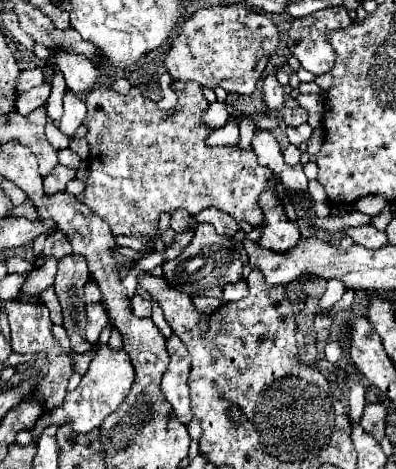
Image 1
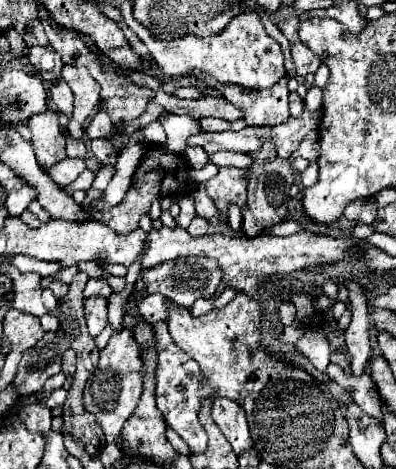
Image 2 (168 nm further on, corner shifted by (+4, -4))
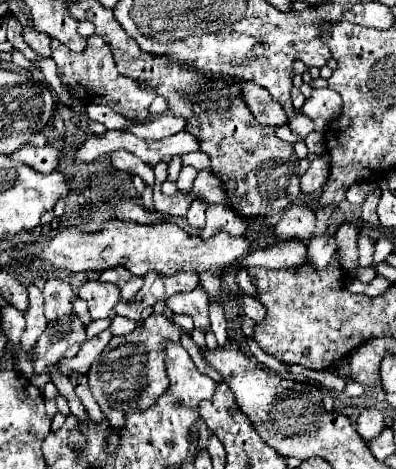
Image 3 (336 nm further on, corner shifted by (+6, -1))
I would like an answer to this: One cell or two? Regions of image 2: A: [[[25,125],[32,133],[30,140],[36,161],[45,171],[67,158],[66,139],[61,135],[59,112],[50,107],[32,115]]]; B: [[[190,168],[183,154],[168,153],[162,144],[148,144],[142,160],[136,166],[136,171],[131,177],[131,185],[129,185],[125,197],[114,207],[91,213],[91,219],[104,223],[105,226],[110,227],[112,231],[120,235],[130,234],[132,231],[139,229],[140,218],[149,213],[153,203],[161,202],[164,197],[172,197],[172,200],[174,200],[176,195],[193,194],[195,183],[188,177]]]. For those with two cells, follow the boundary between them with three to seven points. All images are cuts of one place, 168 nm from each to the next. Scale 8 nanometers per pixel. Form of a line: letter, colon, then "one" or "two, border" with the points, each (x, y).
A: one
B: one

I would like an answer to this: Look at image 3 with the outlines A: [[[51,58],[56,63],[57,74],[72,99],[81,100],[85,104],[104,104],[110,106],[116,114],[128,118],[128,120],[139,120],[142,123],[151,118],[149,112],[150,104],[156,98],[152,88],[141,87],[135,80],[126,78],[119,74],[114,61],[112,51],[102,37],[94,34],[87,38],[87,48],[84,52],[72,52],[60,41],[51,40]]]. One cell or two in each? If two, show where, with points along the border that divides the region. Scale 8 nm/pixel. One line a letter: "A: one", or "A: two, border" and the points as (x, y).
A: one

